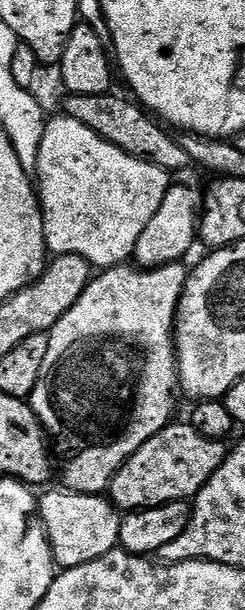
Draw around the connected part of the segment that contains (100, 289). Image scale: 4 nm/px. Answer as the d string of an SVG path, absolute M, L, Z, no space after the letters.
M183 262L168 263L165 267L141 269L136 265L121 265L101 270L88 284L88 288L70 305L70 309L51 329L48 335L50 350L46 353L46 362L42 364L42 377L38 377L38 385L34 385L34 393L30 400L32 411L44 426L44 434L50 440L51 450L58 460L58 475L64 478L63 486L69 491L86 493L87 495L104 495L112 486L112 478L122 469L122 465L150 437L158 434L163 427L173 422L176 411L176 395L178 396L178 376L176 374L176 352L174 336L176 333L176 310L180 308L180 298L184 287L188 284L189 268Z

